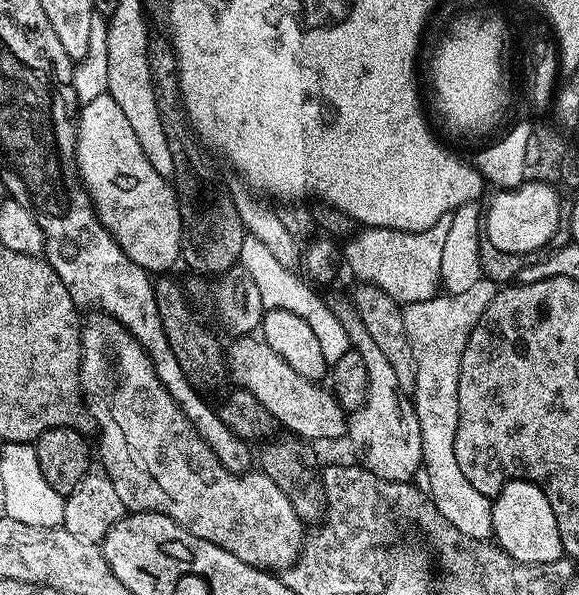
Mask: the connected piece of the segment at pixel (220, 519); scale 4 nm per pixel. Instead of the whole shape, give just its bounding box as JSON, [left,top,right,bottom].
[81,313,307,573]

